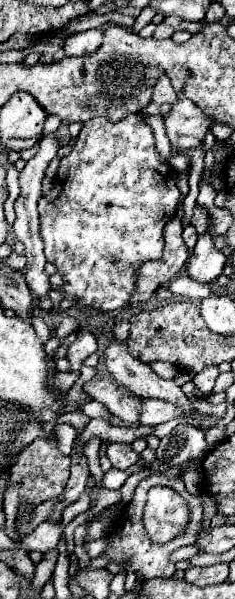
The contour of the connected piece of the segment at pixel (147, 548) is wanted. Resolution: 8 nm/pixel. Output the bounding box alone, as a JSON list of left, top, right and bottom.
[107,476,203,580]

